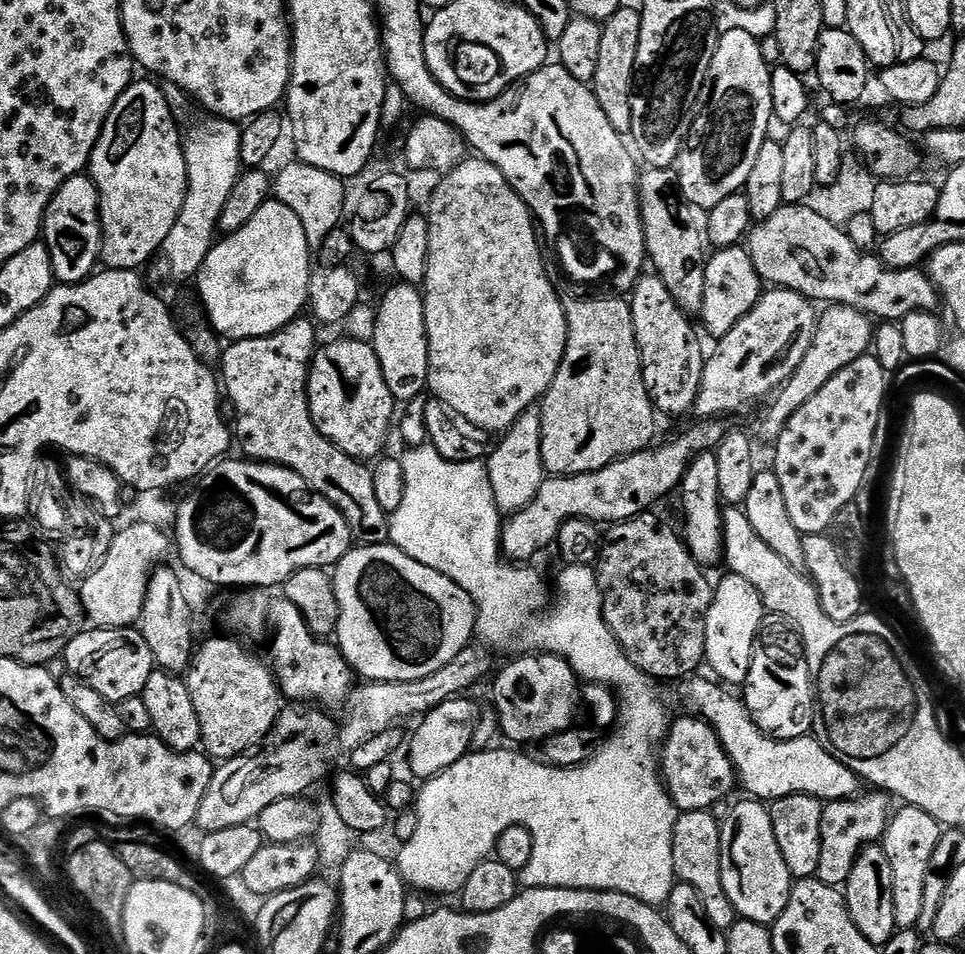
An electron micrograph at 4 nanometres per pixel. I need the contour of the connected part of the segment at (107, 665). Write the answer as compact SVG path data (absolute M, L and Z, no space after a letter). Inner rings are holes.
M89 627L79 632L62 653L62 661L71 675L78 677L86 686L98 690L102 698L121 704L126 698L141 695L156 668L154 654L150 654L150 646L146 646L146 638L142 638L139 627L131 628L97 628Z

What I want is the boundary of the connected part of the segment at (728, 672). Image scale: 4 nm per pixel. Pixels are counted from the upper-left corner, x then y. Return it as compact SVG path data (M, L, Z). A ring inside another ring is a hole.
M724 574L720 584L718 580L712 593L710 610L706 614L706 654L704 655L707 667L712 667L713 674L711 673L711 675L717 681L728 686L733 686L732 684L743 686L746 682L746 678L750 674L750 662L756 649L756 641L762 631L762 625L765 623L765 621L763 622L764 616L766 617L766 609L762 598L758 594L758 590L754 590L754 586L750 586L750 582L746 582L746 578Z

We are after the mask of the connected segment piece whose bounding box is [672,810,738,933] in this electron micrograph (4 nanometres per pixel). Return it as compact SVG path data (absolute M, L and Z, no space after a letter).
M711 811L680 812L676 818L672 835L672 853L674 854L674 870L679 883L693 888L702 898L702 906L706 906L706 914L710 922L718 926L718 930L729 932L738 919L730 898L726 898L726 886L722 886L722 838L720 837L721 821L712 817Z

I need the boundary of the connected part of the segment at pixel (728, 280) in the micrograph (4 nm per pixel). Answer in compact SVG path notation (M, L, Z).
M747 247L717 248L707 257L704 265L706 272L706 290L702 293L702 306L698 319L704 323L712 338L730 334L734 326L742 320L760 301L762 281Z

